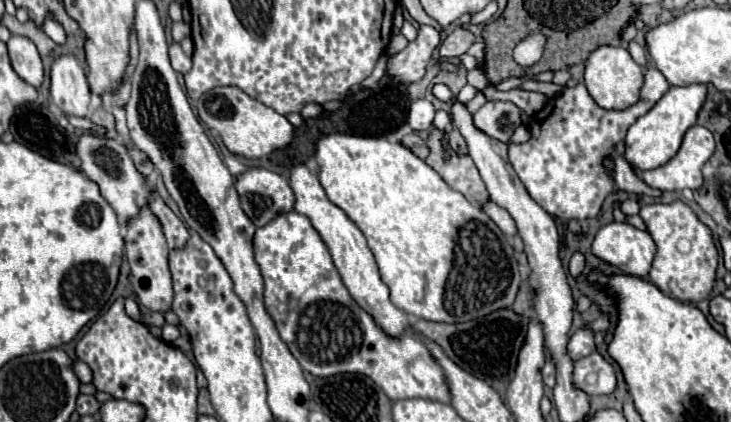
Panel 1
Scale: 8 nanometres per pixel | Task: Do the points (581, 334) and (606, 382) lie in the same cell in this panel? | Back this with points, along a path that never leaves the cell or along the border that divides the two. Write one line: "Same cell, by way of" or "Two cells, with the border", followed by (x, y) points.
Two cells, with the border (573, 362), (586, 358), (588, 355), (594, 353), (594, 351), (596, 350)

